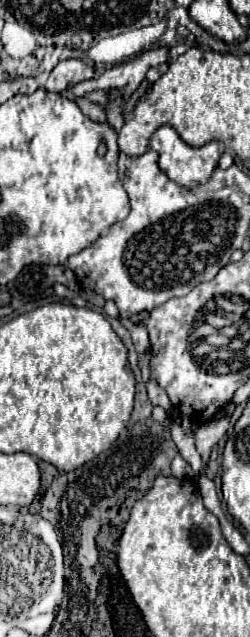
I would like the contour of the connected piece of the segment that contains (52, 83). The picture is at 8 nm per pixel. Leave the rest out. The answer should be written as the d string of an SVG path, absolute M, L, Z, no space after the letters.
M67 59L51 71L51 75L45 83L45 89L61 93L63 89L71 87L71 81L85 81L85 79L93 79L93 77L95 77L95 69L91 65L87 65L81 59Z

